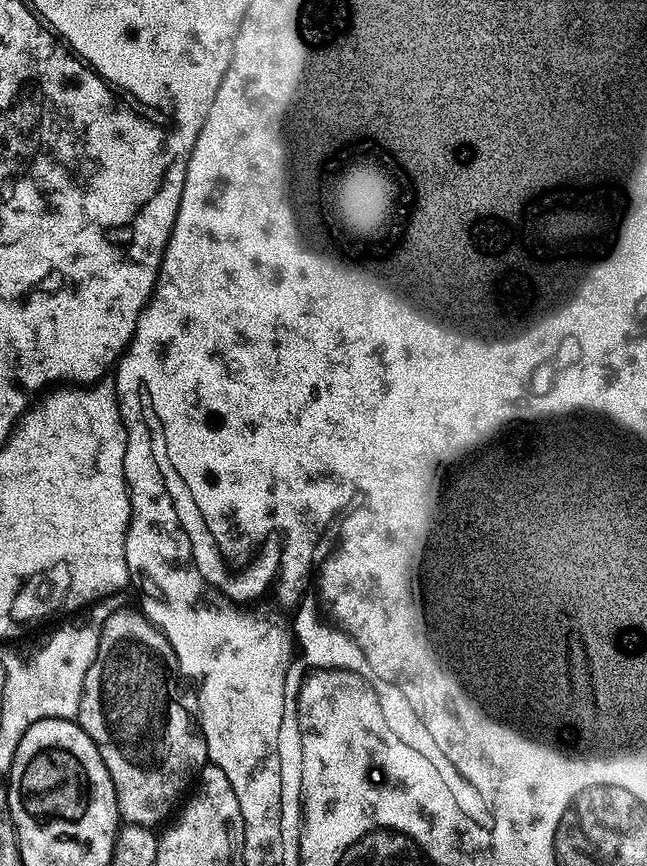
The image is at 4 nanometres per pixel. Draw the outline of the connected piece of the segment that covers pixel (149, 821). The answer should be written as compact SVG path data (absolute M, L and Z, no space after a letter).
M128 611L115 612L104 620L96 657L84 675L84 689L80 691L80 705L74 716L80 728L98 745L102 762L106 762L106 770L110 770L121 821L155 829L156 824L171 814L172 807L181 803L180 795L193 787L201 770L209 763L208 747L193 709L180 701L172 647L139 611Z

